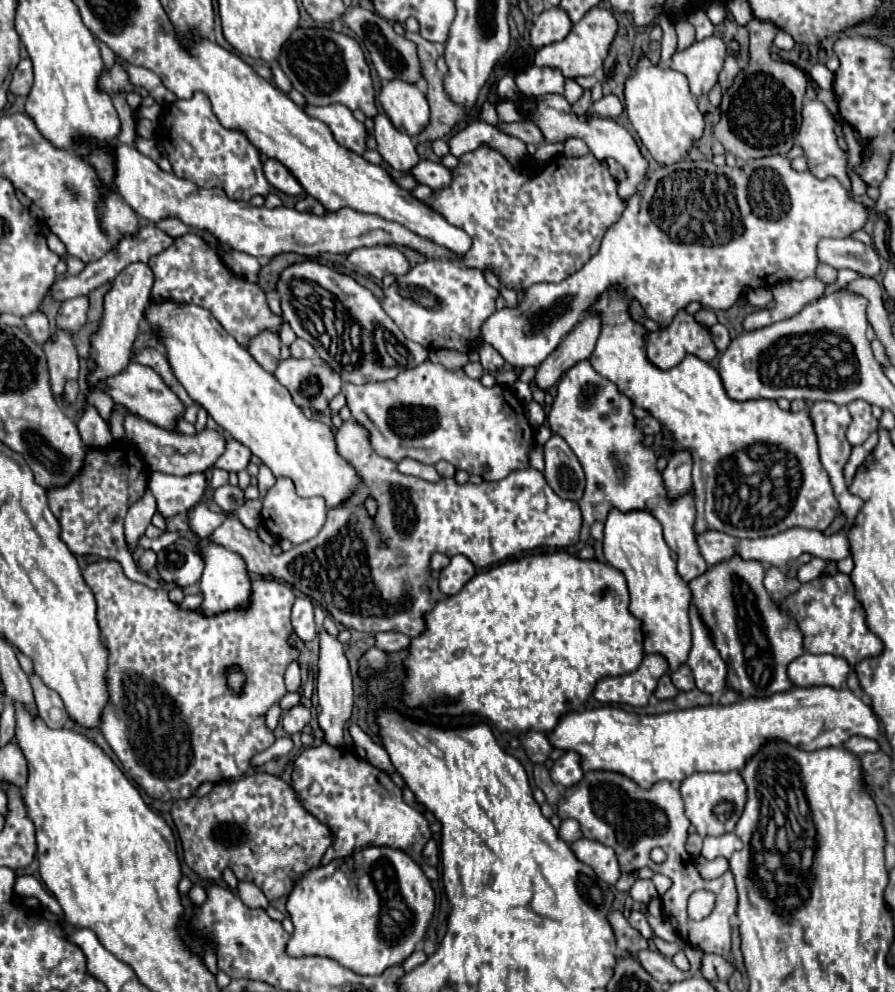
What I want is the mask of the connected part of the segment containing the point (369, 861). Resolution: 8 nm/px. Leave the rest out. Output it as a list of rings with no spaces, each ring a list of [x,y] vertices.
[[[366,846],[364,850],[360,850],[356,856],[348,858],[348,860],[334,860],[328,866],[318,866],[314,870],[310,870],[308,874],[304,874],[298,880],[296,888],[290,892],[286,908],[288,908],[290,918],[294,922],[294,934],[292,934],[292,938],[288,942],[288,948],[286,948],[290,956],[326,956],[326,958],[336,960],[340,966],[350,968],[356,974],[362,974],[362,976],[380,976],[386,968],[402,964],[414,952],[414,948],[422,942],[422,938],[426,934],[426,926],[428,926],[428,922],[432,918],[432,912],[434,912],[434,892],[432,892],[432,886],[430,886],[428,878],[424,876],[424,872],[420,870],[420,866],[410,856],[406,856],[404,852],[394,850],[394,848]]]

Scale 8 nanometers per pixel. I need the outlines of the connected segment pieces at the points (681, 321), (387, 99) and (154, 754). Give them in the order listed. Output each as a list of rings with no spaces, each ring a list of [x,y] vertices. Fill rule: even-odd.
[[[680,310],[668,328],[660,330],[658,334],[648,334],[646,346],[650,362],[662,370],[680,364],[688,354],[688,348],[690,354],[704,362],[710,362],[718,354],[718,350],[714,350],[716,346],[710,330],[698,324],[686,310]]]
[[[400,80],[384,82],[378,100],[394,128],[408,136],[418,136],[430,122],[426,96],[414,84]]]
[[[116,560],[92,562],[84,570],[84,580],[96,598],[96,620],[108,650],[108,704],[104,706],[100,728],[130,778],[148,796],[168,802],[190,798],[202,782],[218,784],[244,776],[250,768],[250,758],[270,748],[276,740],[264,726],[264,714],[286,694],[284,670],[298,658],[298,650],[288,646],[294,590],[284,582],[254,578],[250,608],[202,616],[194,610],[180,610],[162,588],[152,590],[146,584],[128,580]],[[232,664],[242,666],[246,674],[242,696],[234,696],[226,688],[224,670]]]

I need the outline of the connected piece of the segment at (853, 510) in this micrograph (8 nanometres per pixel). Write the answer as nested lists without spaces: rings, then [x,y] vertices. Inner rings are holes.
[[[816,402],[810,408],[810,416],[812,416],[812,422],[814,422],[816,436],[818,436],[820,460],[822,460],[824,470],[830,476],[830,482],[832,482],[832,488],[834,488],[834,496],[836,496],[836,500],[840,504],[840,510],[848,516],[848,520],[854,520],[864,502],[858,496],[848,492],[848,484],[846,484],[846,478],[844,478],[844,466],[846,466],[846,462],[850,458],[850,450],[852,450],[852,446],[848,444],[848,440],[844,436],[846,428],[850,424],[850,412],[848,412],[846,406],[840,406],[840,404],[834,404],[834,402]]]

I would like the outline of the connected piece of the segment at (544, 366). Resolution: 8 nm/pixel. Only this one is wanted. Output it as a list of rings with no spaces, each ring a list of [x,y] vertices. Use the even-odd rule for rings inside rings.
[[[588,314],[576,328],[560,342],[560,346],[536,368],[534,384],[540,390],[548,390],[558,382],[558,378],[572,368],[576,362],[586,360],[600,336],[600,318],[596,314]]]

